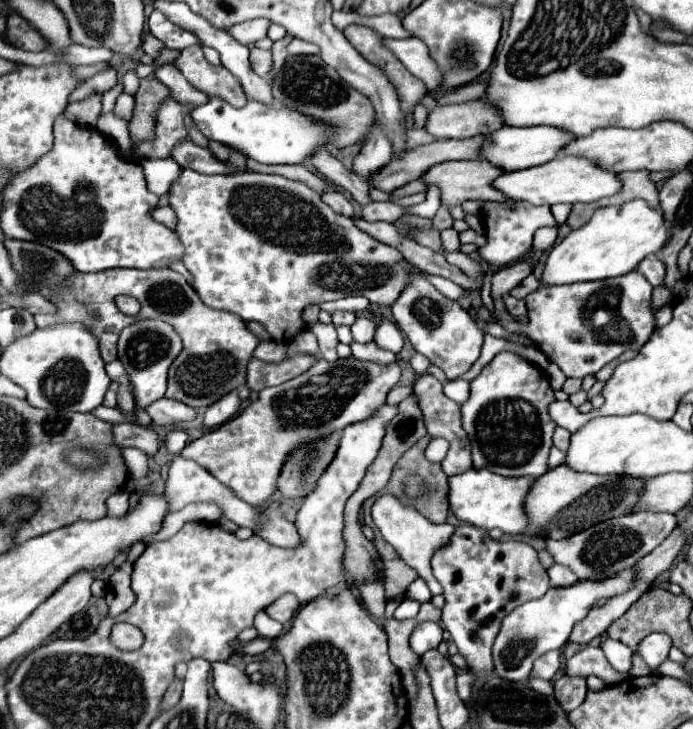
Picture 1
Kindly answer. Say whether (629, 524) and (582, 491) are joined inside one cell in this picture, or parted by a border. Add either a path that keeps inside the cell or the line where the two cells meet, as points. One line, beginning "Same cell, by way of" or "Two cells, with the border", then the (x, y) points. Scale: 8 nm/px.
Two cells, with the border (575, 535), (580, 533), (580, 531), (596, 526), (598, 523), (603, 523), (608, 519), (620, 518), (624, 515), (631, 515), (637, 510)

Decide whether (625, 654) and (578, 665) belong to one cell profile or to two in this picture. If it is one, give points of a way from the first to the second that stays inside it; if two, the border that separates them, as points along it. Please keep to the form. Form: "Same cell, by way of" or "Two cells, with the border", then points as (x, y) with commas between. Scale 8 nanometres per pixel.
Two cells, with the border (600, 647), (610, 665), (618, 673), (628, 674)

